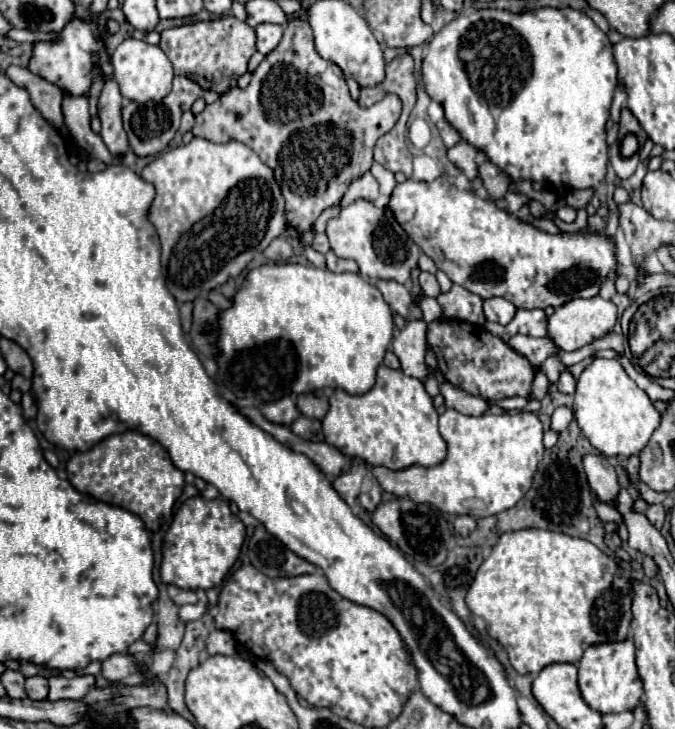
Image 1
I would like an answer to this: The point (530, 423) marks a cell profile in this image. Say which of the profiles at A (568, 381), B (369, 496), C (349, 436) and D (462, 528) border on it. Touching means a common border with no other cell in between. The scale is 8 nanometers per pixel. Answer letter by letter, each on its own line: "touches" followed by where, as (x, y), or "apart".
A: apart
B: touches (375, 478)
C: touches (417, 463)
D: touches (466, 514)

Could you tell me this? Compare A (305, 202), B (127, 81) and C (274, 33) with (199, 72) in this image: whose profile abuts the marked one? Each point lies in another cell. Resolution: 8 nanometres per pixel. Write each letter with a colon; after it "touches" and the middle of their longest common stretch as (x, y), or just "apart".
A: touches (228, 90)
B: touches (167, 58)
C: touches (256, 38)

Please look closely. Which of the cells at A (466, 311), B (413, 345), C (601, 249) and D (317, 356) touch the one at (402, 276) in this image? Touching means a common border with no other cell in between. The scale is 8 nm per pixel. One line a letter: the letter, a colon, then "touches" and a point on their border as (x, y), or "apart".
A: apart
B: apart
C: touches (407, 233)
D: touches (365, 278)

